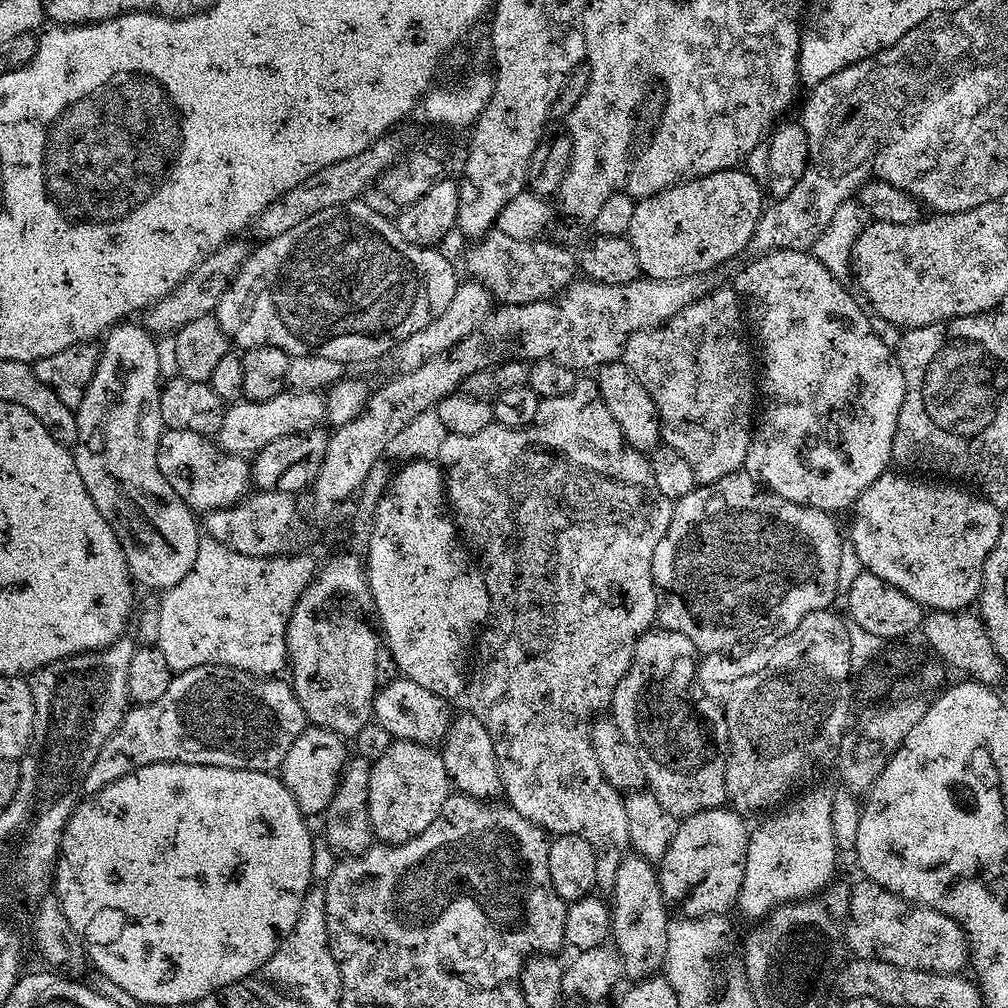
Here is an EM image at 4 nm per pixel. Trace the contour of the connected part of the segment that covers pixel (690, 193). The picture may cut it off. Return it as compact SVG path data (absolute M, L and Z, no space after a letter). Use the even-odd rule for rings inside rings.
M739 167L721 168L714 174L699 176L670 186L653 196L637 199L634 218L630 221L627 234L628 241L634 246L634 254L638 254L638 266L647 279L681 280L687 276L708 274L711 268L734 259L740 251L743 253L747 249L765 204L766 196L761 181Z

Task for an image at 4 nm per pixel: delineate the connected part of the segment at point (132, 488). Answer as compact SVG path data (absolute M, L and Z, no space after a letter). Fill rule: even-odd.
M121 322L112 325L103 337L103 340L105 339L104 344L101 343L99 345L100 357L96 363L96 369L86 386L86 390L82 394L82 402L74 409L76 421L78 422L78 438L74 445L74 455L76 465L78 466L78 474L82 474L82 482L86 485L86 494L90 494L90 498L94 498L94 506L98 506L98 514L102 514L102 518L106 518L106 522L110 522L110 526L114 530L114 534L124 551L124 557L128 563L128 572L132 576L133 581L139 587L141 584L144 588L163 590L165 588L172 588L178 582L182 582L182 578L186 578L190 566L194 566L194 558L198 558L198 546L202 539L202 532L198 527L197 513L188 508L186 502L182 502L182 498L178 498L178 494L174 494L174 486L170 486L170 482L166 482L166 478L162 478L162 470L158 470L158 466L156 465L156 447L160 441L161 432L165 431L164 423L160 417L162 379L158 368L156 340L153 333L146 331L139 323L132 323L136 322Z

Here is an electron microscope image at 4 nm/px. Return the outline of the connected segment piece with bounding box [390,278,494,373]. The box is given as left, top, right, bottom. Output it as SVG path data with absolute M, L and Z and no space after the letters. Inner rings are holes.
M468 278L465 281L465 284L464 281L457 283L454 298L450 298L450 306L446 306L446 310L442 310L442 314L438 314L438 318L434 318L434 322L430 322L430 326L422 326L422 330L418 330L418 334L410 334L410 338L406 338L392 349L390 359L392 359L397 373L418 370L418 366L422 366L422 362L426 362L431 356L448 352L458 342L483 325L484 319L494 307L492 295L477 280Z

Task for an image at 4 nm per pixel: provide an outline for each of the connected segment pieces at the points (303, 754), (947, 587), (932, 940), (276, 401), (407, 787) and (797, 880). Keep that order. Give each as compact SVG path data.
M308 726L302 734L298 734L298 738L294 738L294 746L286 750L278 775L304 815L324 812L326 806L330 806L330 798L334 798L334 790L338 790L340 776L350 759L349 745L347 748L344 744L347 744L345 737L325 728Z
M889 470L856 499L852 514L850 543L858 554L863 571L886 578L890 586L898 586L902 594L910 594L914 602L928 610L959 612L977 603L984 563L990 550L994 550L994 542L998 542L1002 519L1001 509L995 508L983 496L952 482L933 482Z
M861 879L860 885L852 888L852 897L846 913L846 944L851 955L856 958L871 958L890 962L894 966L902 966L910 970L926 970L927 972L960 972L969 963L970 949L960 923L946 914L933 908L923 908L895 896L890 890L878 886L873 880Z
M281 390L269 400L245 400L232 402L224 409L224 417L218 429L219 447L225 452L233 452L235 456L247 457L262 450L270 442L278 438L286 438L290 434L308 432L324 420L324 398L320 392L293 392Z
M393 740L382 758L372 761L370 770L370 826L382 844L401 844L426 830L438 810L448 801L450 781L439 751L427 744Z
M816 788L805 796L799 796L785 803L779 810L765 815L763 817L765 820L757 828L751 829L746 850L746 874L742 878L740 897L735 903L735 907L740 908L741 914L746 919L752 920L748 922L759 922L779 904L790 904L794 900L803 900L805 896L814 896L833 883L835 876L832 875L836 872L838 849L830 822L832 792L829 789Z

